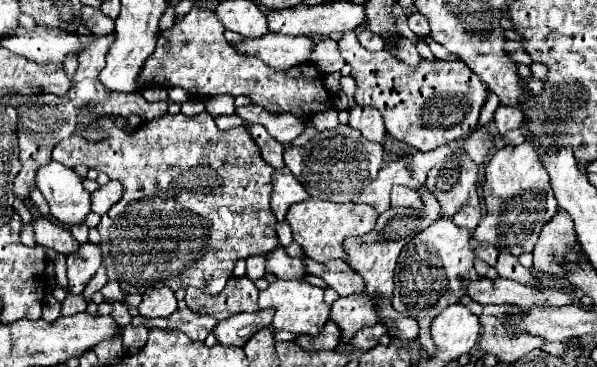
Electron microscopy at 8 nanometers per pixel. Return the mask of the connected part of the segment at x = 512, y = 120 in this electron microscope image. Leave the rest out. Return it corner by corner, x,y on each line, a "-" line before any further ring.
499,106
495,116
493,116
493,122
497,126
497,130
501,134
507,134
509,130
517,130
521,128
521,122
523,122
523,112
519,108
507,108
507,106

